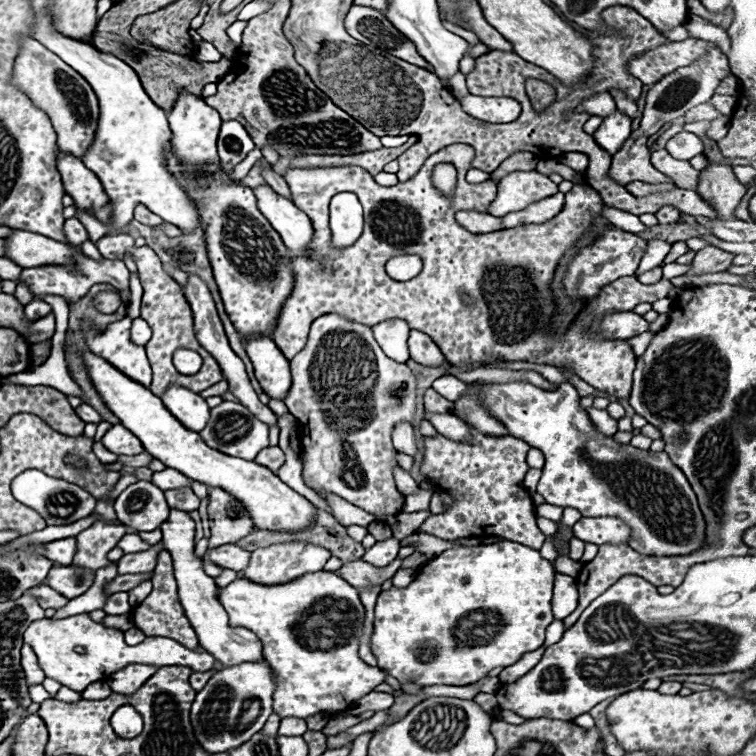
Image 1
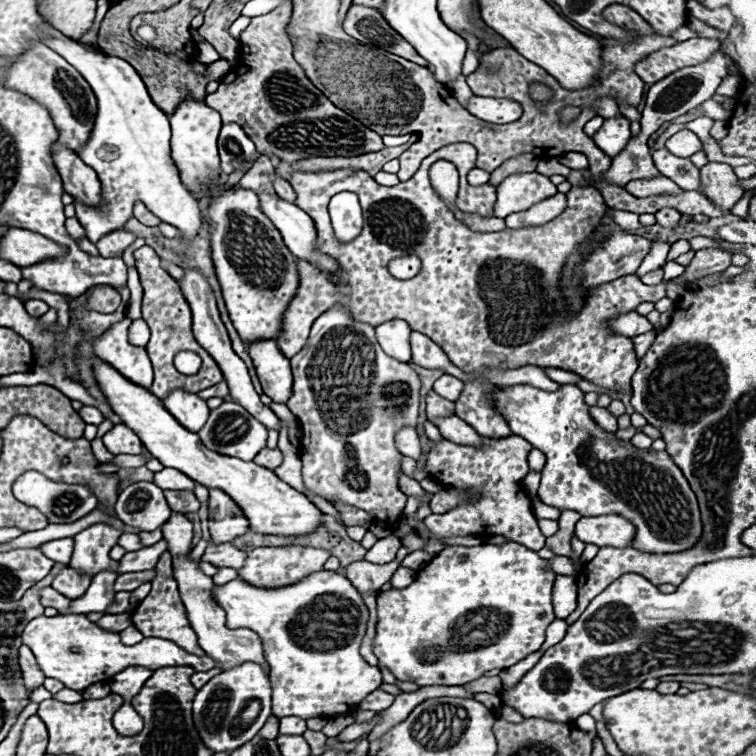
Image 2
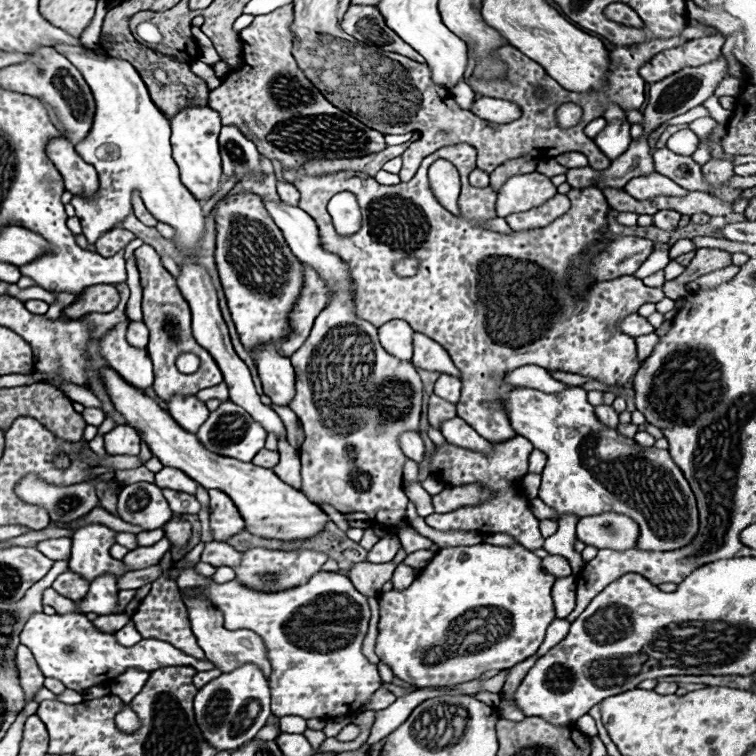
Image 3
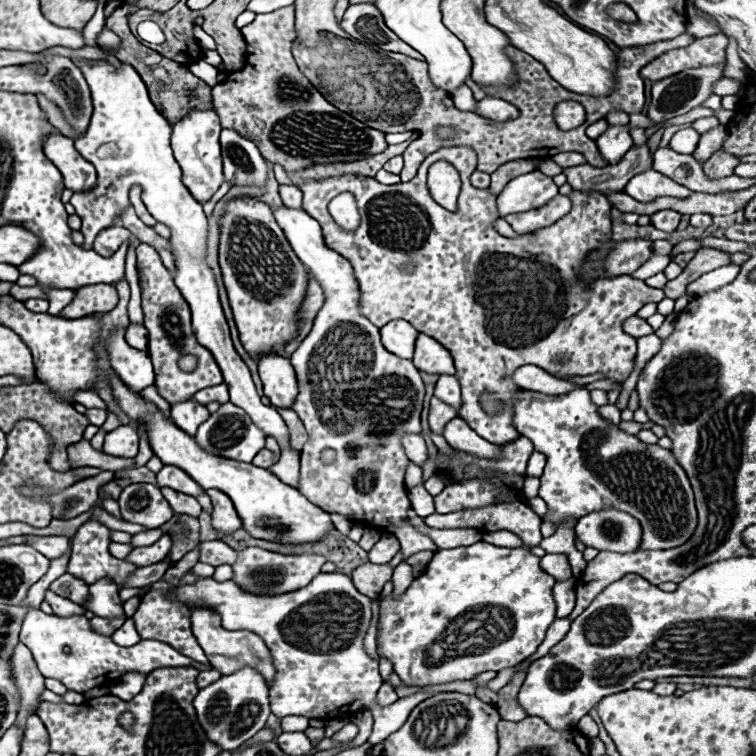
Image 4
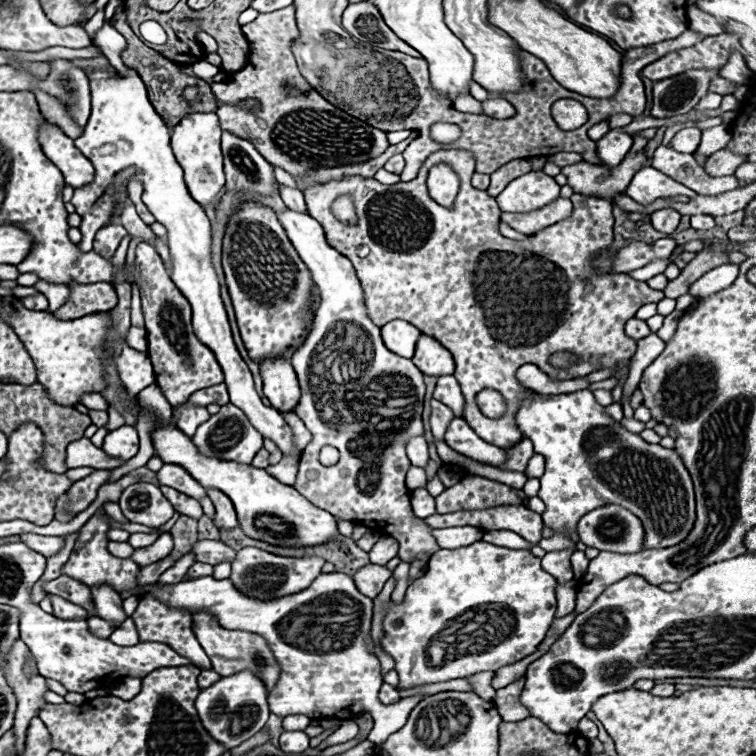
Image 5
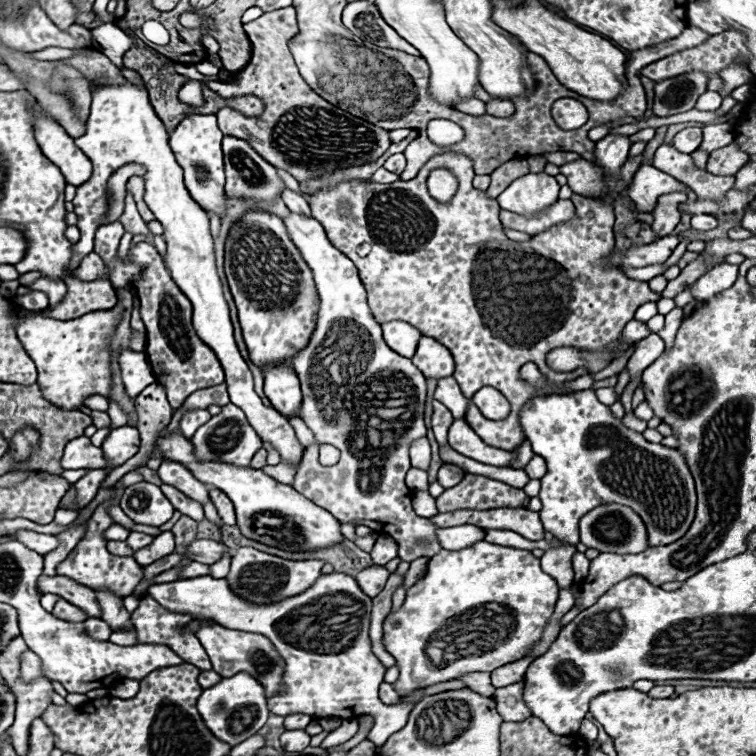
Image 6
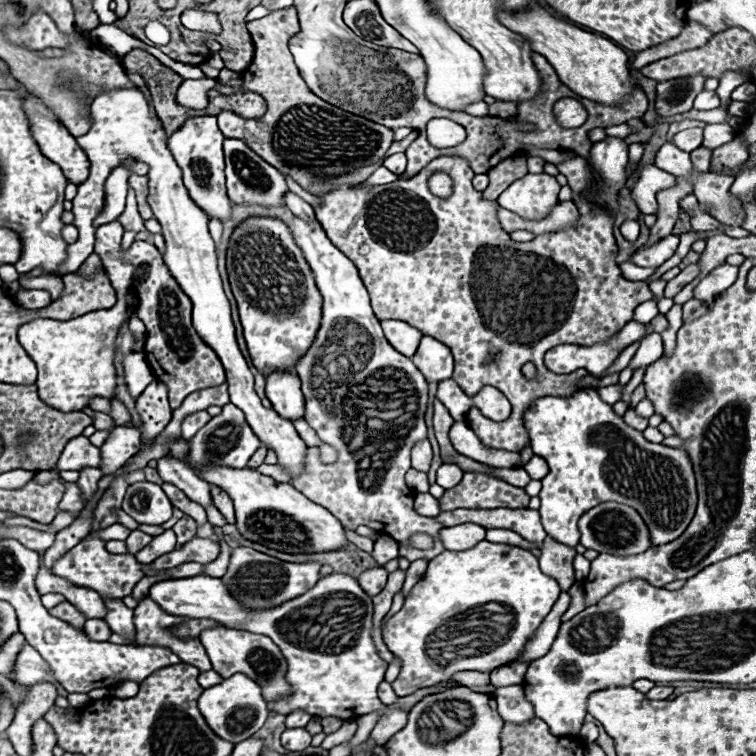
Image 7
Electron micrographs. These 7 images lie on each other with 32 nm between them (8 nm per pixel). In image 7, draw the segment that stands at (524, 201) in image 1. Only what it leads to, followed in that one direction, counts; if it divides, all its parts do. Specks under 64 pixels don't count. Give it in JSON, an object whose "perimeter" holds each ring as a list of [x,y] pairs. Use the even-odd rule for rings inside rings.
{"perimeter":[[[526,174],[512,182],[498,198],[498,204],[524,220],[546,218],[558,202],[560,184],[550,174]]]}

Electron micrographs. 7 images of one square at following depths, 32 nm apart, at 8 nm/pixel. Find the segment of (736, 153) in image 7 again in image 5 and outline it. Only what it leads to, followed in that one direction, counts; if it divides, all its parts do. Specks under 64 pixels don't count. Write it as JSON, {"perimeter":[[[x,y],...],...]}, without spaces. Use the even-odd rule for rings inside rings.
{"perimeter":[[[722,148],[718,152],[714,152],[706,164],[704,164],[704,170],[710,174],[710,176],[728,176],[728,174],[734,174],[736,168],[740,164],[746,162],[746,156],[744,154],[736,154],[734,150],[730,148]]]}

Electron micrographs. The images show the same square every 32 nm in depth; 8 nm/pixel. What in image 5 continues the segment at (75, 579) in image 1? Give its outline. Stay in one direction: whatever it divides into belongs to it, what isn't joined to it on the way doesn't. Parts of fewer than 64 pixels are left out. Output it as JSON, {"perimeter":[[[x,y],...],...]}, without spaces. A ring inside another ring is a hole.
{"perimeter":[[[60,576],[60,578],[54,578],[50,582],[44,584],[44,592],[48,594],[56,594],[56,596],[62,596],[70,602],[76,602],[78,606],[84,606],[84,610],[90,612],[90,616],[96,614],[96,608],[94,608],[94,600],[92,600],[92,592],[88,586],[84,586],[82,582],[76,582],[68,576]]]}

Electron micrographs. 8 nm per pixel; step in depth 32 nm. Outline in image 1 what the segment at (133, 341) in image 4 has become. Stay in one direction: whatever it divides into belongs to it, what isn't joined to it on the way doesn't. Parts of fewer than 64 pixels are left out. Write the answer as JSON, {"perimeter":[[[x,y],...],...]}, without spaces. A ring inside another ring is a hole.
{"perimeter":[[[136,318],[134,324],[132,324],[132,328],[130,328],[130,340],[132,340],[134,344],[146,346],[146,342],[150,340],[150,336],[152,336],[152,330],[150,330],[150,326],[146,324],[146,320]]]}

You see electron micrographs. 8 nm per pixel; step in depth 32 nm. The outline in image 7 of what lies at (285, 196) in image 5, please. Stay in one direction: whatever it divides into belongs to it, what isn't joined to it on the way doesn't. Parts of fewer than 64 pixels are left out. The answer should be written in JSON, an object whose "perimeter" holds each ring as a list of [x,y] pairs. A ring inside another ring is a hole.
{"perimeter":[[[288,192],[288,194],[286,194],[286,204],[288,204],[288,208],[290,208],[298,218],[304,218],[306,222],[314,222],[314,220],[316,220],[314,208],[312,208],[308,202],[304,202],[302,198],[298,198],[296,194]]]}

